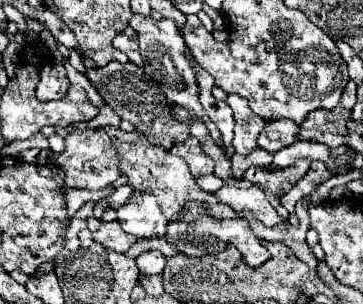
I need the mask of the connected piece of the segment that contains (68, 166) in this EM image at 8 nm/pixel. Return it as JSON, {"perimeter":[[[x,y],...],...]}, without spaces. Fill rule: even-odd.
{"perimeter":[[[76,130],[66,138],[64,154],[52,154],[52,160],[60,174],[64,174],[66,186],[88,188],[88,190],[102,190],[110,186],[118,176],[120,170],[116,166],[116,152],[108,146],[108,136],[102,130]]]}

